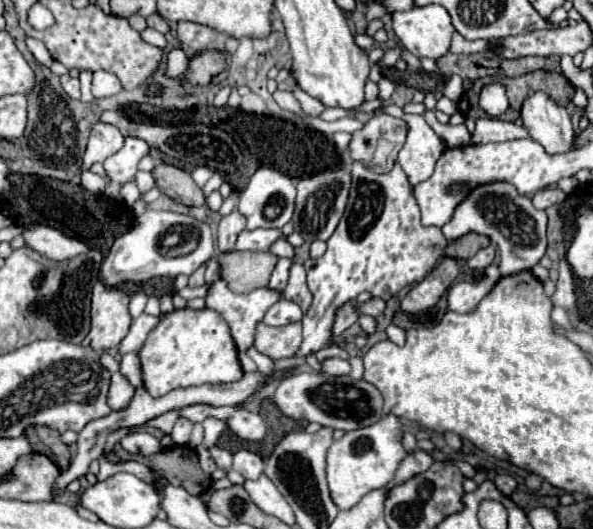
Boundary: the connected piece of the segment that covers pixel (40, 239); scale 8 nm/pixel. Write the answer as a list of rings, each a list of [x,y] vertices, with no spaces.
[[[36,226],[32,230],[24,230],[22,232],[26,246],[40,252],[42,256],[50,258],[50,260],[70,260],[78,254],[88,252],[86,244],[82,244],[80,240],[68,238],[64,236],[60,230],[54,230],[50,226]]]

